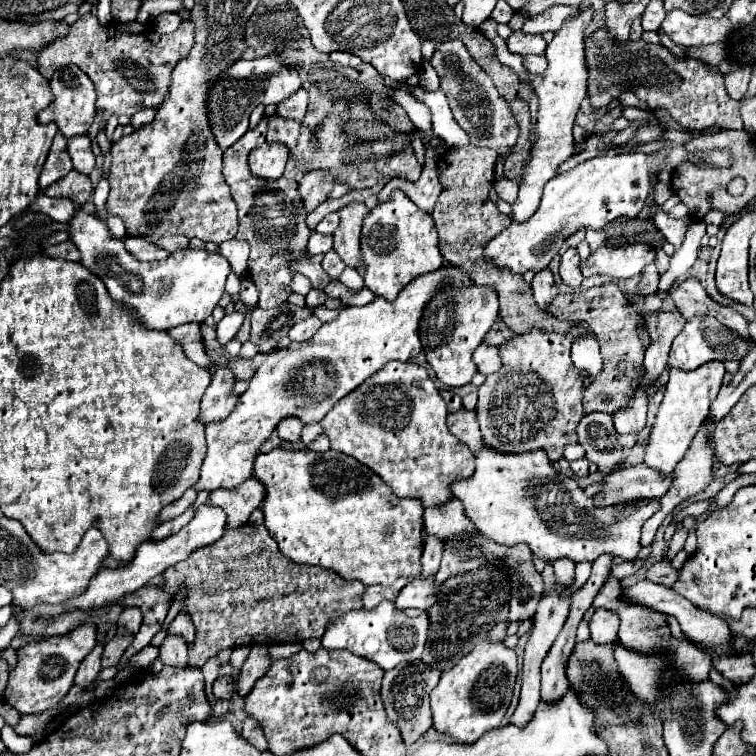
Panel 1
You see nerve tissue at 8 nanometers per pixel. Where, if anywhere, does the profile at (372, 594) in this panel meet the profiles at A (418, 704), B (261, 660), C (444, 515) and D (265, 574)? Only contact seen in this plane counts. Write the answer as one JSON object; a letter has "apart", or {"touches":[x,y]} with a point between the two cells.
{"A":"apart","B":"apart","C":"apart","D":{"touches":[361,599]}}

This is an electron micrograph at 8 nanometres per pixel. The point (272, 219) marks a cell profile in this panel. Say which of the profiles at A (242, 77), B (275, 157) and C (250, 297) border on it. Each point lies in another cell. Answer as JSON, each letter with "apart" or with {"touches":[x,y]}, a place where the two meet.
{"A":{"touches":[236,140]},"B":{"touches":[248,162]},"C":{"touches":[256,290]}}

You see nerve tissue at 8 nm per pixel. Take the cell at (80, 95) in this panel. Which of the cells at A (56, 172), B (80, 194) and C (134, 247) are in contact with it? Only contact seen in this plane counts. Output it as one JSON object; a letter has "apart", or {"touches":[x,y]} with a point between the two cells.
{"A":{"touches":[62,134]},"B":"apart","C":"apart"}

